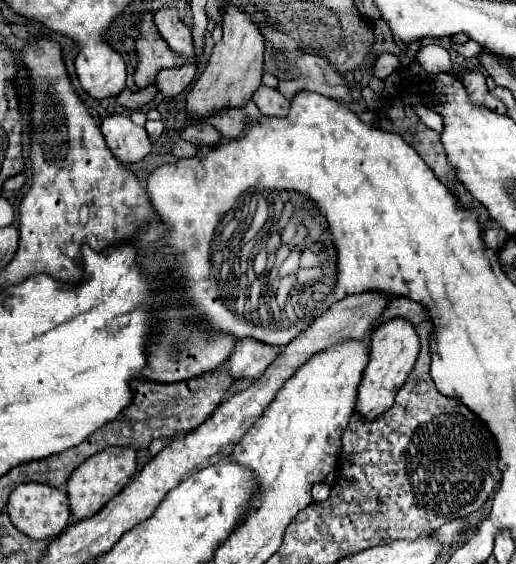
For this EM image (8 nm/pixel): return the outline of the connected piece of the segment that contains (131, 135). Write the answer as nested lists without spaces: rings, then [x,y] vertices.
[[[110,115],[102,121],[106,145],[122,163],[136,163],[150,153],[150,139],[144,127],[138,127],[126,115]]]

